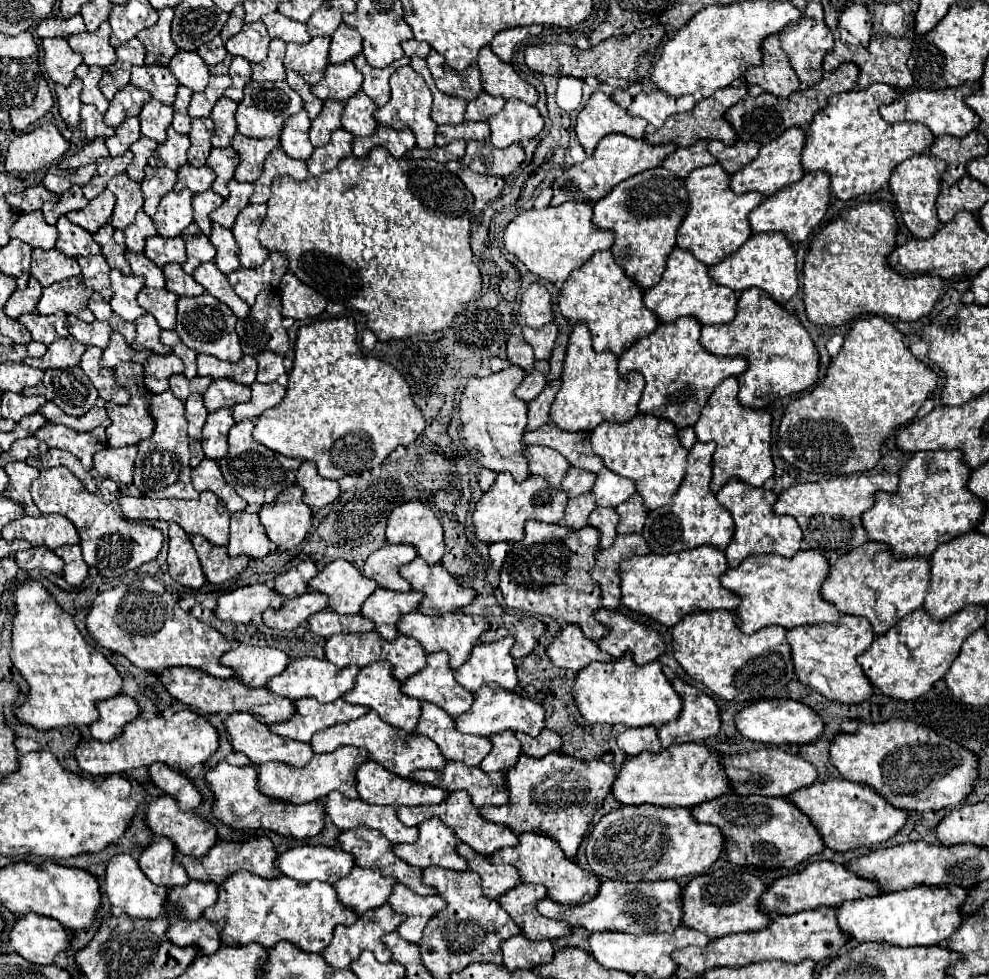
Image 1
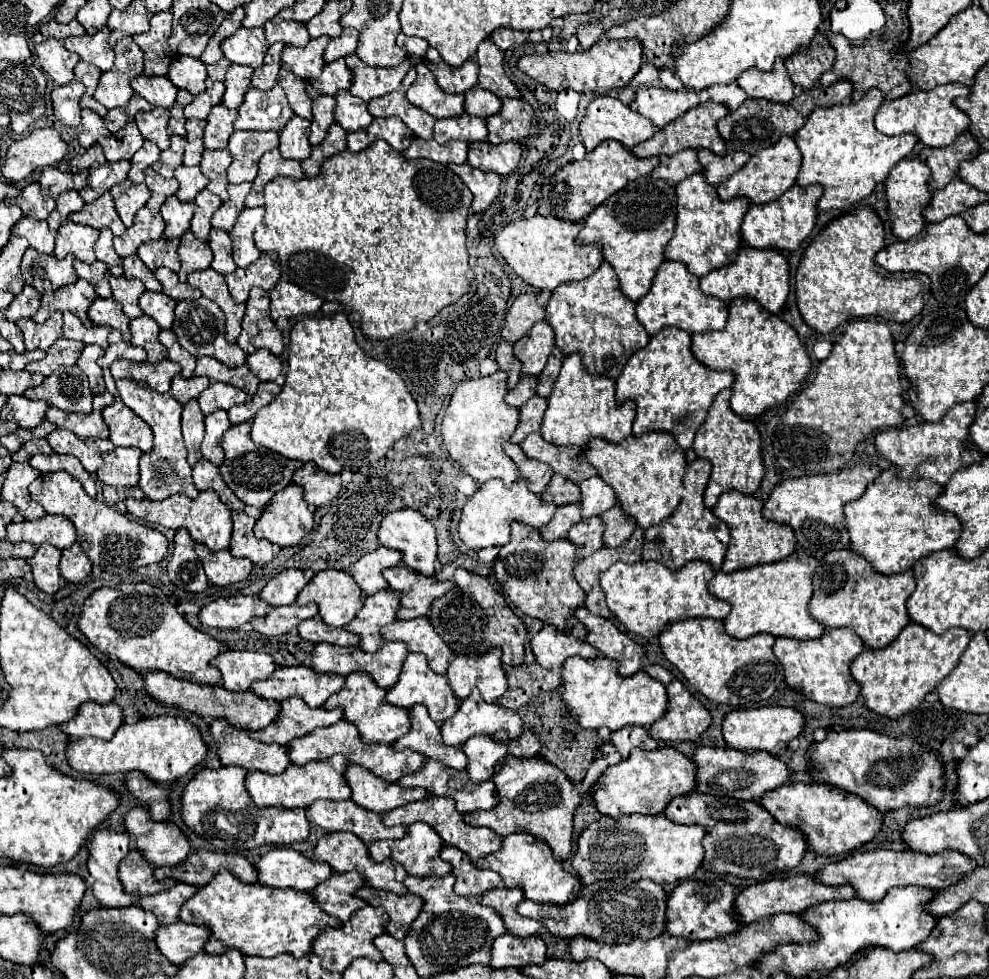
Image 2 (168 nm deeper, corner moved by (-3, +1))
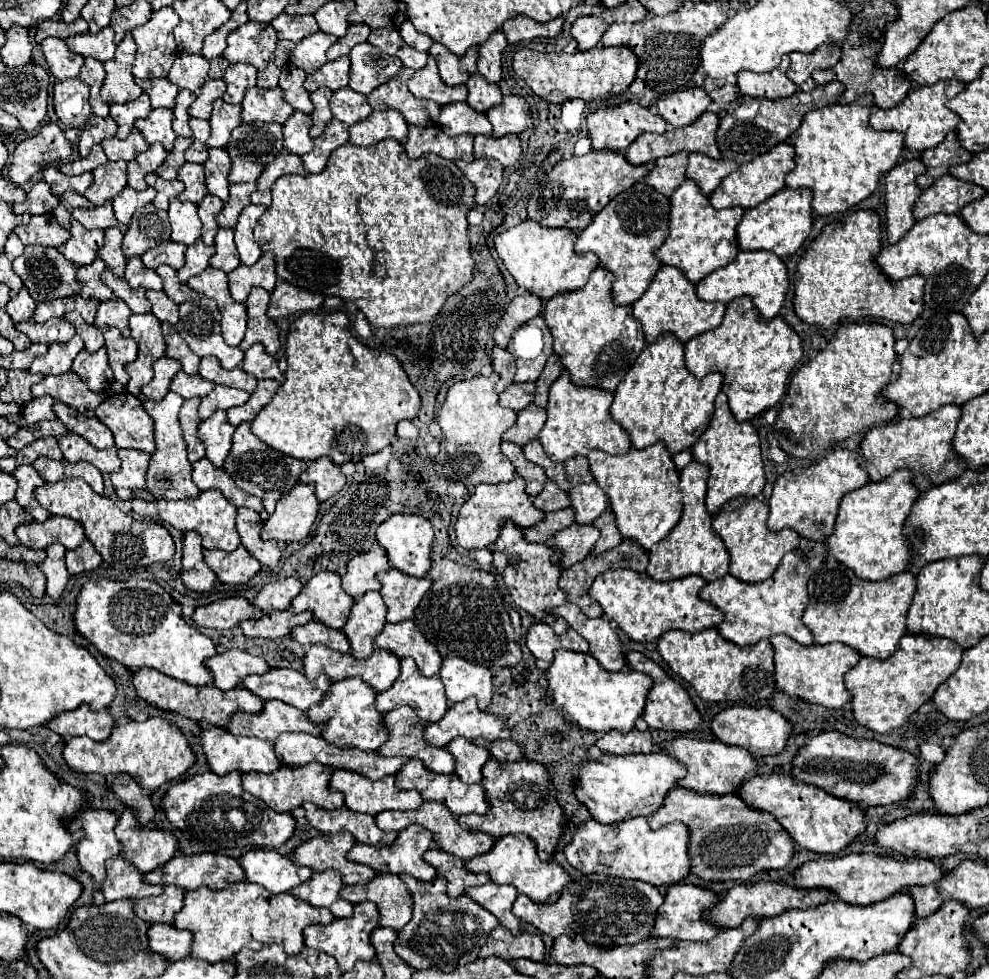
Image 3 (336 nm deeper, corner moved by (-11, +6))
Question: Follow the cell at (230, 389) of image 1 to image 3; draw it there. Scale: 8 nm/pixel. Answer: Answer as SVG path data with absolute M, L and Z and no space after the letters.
M216 386L206 398L202 398L200 410L198 410L200 418L206 420L216 410L228 410L232 406L240 406L240 404L248 402L248 398L250 398L250 394L246 394L242 390L236 390L230 386Z

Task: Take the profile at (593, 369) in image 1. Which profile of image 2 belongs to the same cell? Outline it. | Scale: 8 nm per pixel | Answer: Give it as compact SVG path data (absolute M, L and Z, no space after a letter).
M574 353L564 359L560 375L554 381L540 433L544 441L560 447L568 447L568 445L586 447L586 443L594 437L606 439L610 443L622 443L632 433L634 415L636 415L636 405L632 401L626 401L622 407L616 405L614 381L608 377L588 375L582 369L582 361L578 353Z

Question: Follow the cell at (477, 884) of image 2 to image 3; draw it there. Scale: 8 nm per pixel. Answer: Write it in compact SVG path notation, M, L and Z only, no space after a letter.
M440 848L428 850L424 854L424 860L430 862L438 870L438 876L444 876L448 880L448 894L452 898L458 898L470 886L480 886L482 882L490 880L488 876L466 872L462 858L454 858L450 856L450 852L442 852Z

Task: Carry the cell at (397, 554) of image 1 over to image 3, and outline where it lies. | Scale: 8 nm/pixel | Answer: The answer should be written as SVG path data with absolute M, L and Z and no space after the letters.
M374 546L368 552L354 556L348 564L348 572L342 576L342 588L346 594L360 598L368 590L378 590L378 572L390 570L386 560L386 550L382 546Z

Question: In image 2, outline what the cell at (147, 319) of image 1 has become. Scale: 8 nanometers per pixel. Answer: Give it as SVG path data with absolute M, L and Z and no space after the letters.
M140 317L140 319L132 319L130 321L130 333L132 333L132 345L138 345L142 347L148 357L146 357L146 363L158 363L162 359L166 359L166 349L160 345L158 341L158 333L160 333L160 327L152 321L152 317Z

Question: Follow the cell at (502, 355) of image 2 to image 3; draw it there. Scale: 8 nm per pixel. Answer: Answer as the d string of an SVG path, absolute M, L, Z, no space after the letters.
M494 346L494 350L492 350L492 366L494 366L494 372L500 374L500 382L494 388L500 394L514 382L514 372L516 372L514 356L510 356L508 350L502 350L502 348Z

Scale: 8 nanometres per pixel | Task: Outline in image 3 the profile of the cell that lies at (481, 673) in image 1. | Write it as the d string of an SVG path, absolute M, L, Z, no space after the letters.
M446 658L438 676L446 686L446 698L450 704L476 696L478 708L488 708L494 690L494 674L490 668L470 664L462 658Z

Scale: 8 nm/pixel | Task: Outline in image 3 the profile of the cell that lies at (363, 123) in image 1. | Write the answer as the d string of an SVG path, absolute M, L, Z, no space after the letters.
M342 88L332 94L330 108L336 120L342 120L346 126L360 122L372 114L372 108L364 94L354 92L352 88Z

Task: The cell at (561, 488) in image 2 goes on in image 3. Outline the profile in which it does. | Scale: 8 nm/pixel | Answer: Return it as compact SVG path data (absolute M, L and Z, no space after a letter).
M548 480L544 490L538 496L534 496L534 506L542 508L544 512L554 512L554 510L570 506L570 496L568 496L568 492L562 492L562 488L558 488L558 484Z

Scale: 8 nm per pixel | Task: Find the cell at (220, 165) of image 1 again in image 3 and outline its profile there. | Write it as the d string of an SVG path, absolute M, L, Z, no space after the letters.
M210 148L208 160L204 164L206 168L206 184L208 192L218 196L220 200L228 200L228 172L230 172L230 156L224 148Z

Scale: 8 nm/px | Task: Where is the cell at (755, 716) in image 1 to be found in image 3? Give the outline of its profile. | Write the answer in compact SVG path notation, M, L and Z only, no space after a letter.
M730 706L714 716L712 720L712 732L716 738L720 738L724 744L746 748L756 758L760 756L772 756L780 754L786 748L786 742L792 734L792 724L776 710L772 708L752 708L752 706Z

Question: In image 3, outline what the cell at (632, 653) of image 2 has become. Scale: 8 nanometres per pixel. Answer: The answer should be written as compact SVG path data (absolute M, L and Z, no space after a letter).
M562 604L554 608L556 616L562 616L572 630L576 630L590 644L590 654L600 662L602 668L610 672L620 672L628 668L622 640L612 630L612 624L602 618L588 618L576 604Z

